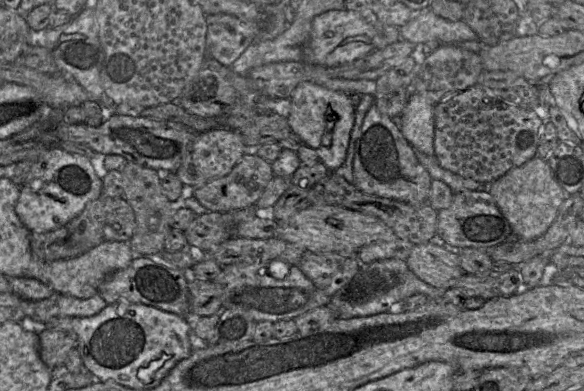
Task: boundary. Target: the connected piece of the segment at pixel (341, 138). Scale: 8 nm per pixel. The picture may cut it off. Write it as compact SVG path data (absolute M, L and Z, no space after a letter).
M301 82L292 91L287 120L291 131L302 142L314 149L331 173L334 173L345 161L349 138L355 120L355 108L348 95L311 82Z

